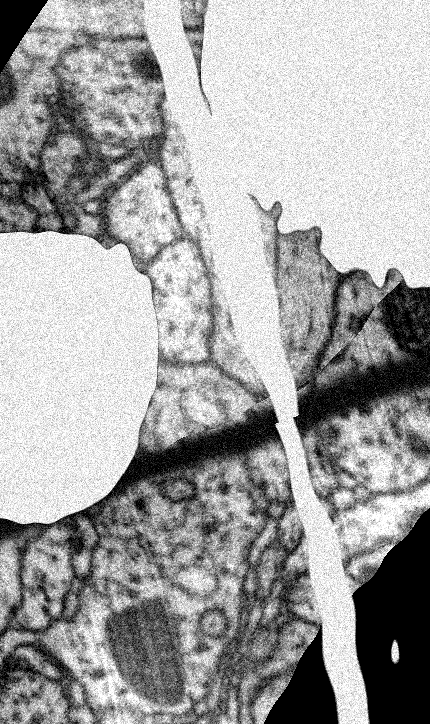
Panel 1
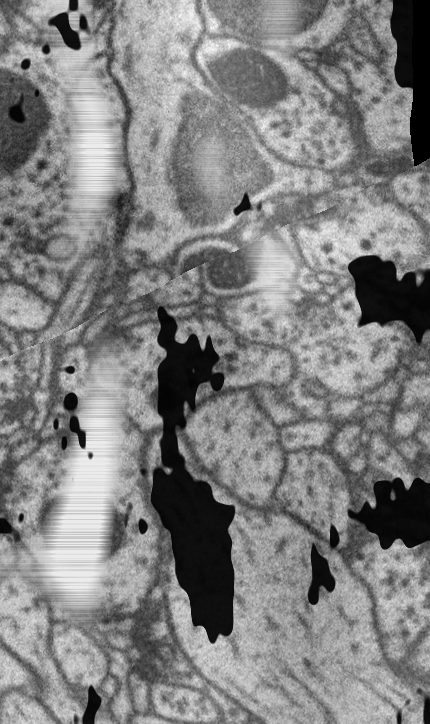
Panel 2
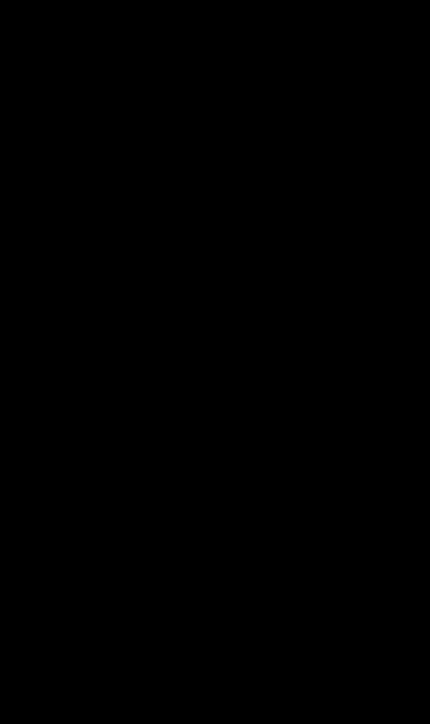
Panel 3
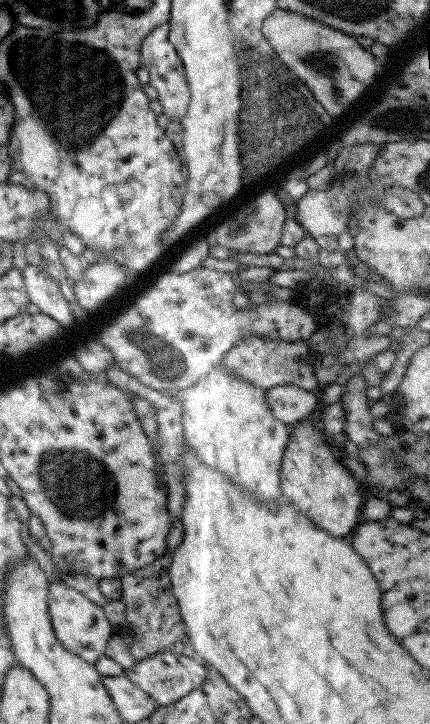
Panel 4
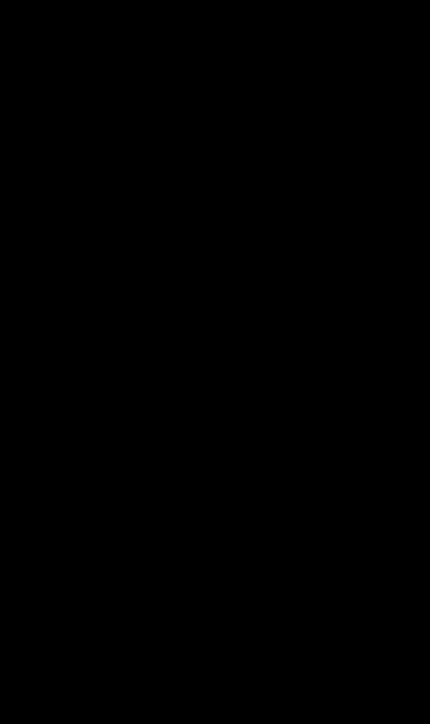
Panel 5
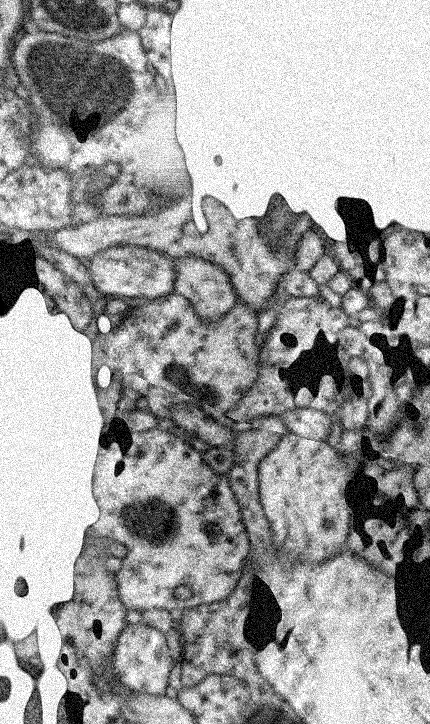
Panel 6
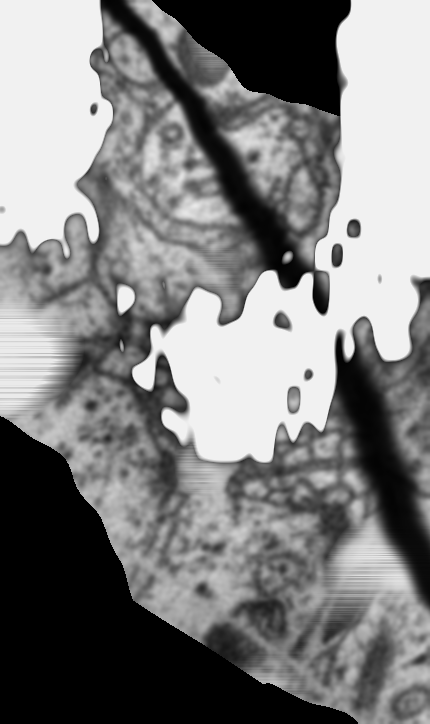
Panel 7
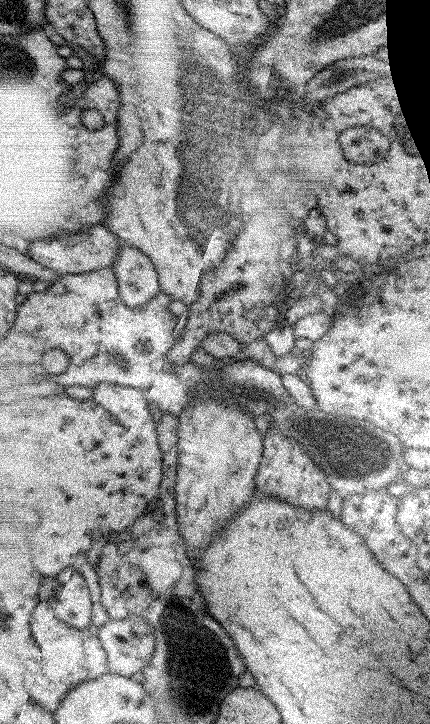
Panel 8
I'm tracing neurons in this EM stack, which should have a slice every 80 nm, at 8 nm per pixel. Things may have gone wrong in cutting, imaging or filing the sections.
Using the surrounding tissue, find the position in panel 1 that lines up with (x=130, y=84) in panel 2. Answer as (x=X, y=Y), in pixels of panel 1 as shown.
(x=14, y=580)

